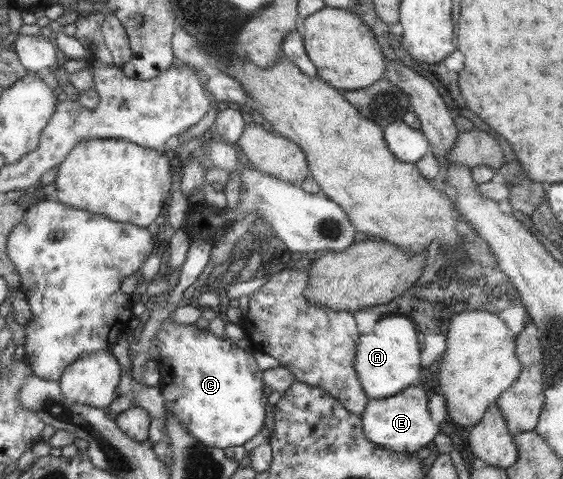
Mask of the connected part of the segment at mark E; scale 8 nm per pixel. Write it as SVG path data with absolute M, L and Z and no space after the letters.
M416 386L405 387L401 394L386 399L369 399L365 411L360 414L366 438L370 439L370 443L394 453L416 453L438 433L438 425L430 421L426 405L424 391Z

